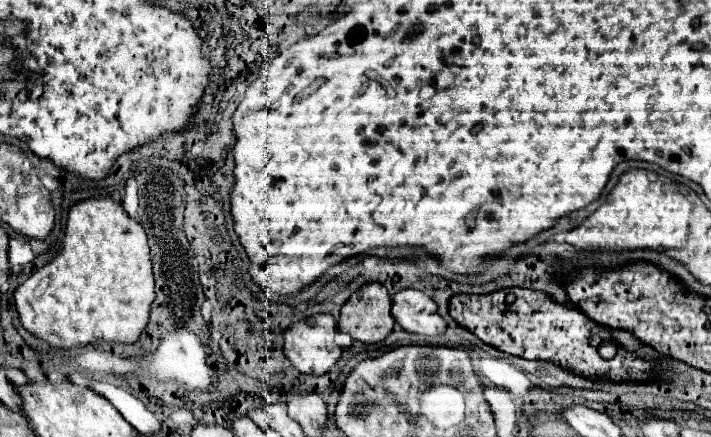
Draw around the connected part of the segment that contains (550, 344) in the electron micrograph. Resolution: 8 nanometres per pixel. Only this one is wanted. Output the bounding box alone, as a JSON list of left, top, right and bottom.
[448,288,654,382]

